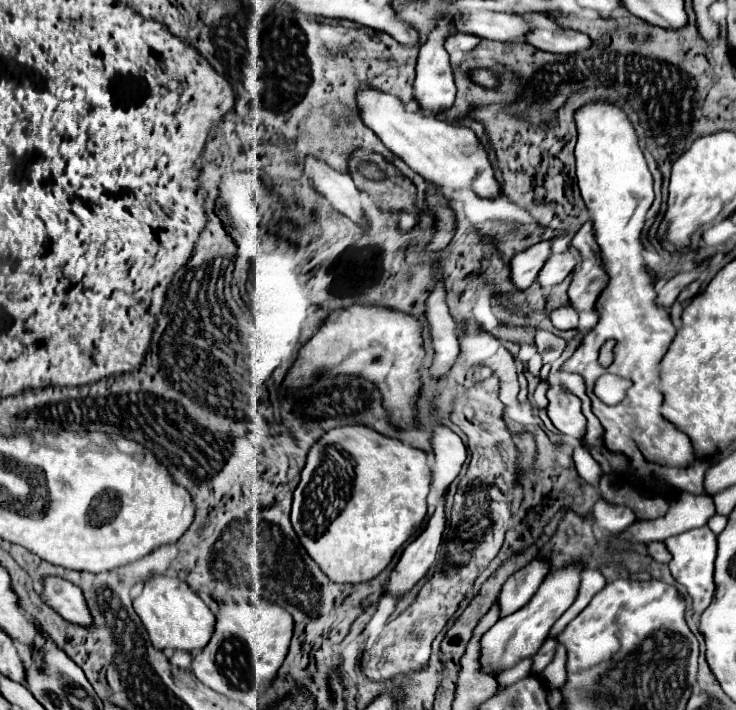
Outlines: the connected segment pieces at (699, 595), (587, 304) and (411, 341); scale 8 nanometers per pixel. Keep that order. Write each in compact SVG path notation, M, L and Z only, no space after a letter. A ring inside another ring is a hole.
M702 526L702 528L692 528L688 532L682 532L682 534L676 534L676 536L670 536L664 540L668 552L672 554L672 560L670 560L670 572L674 576L674 580L682 586L686 586L692 602L694 602L694 614L702 614L708 604L710 604L710 598L714 594L714 558L716 558L716 536L714 532L708 528L708 526Z
M586 222L578 230L578 234L572 240L572 246L578 248L578 252L580 252L580 266L574 270L568 296L570 296L570 304L578 312L586 312L586 310L594 308L596 298L608 284L606 272L602 270L600 250L592 236L590 222Z
M356 304L346 310L338 310L328 316L320 328L320 334L316 334L300 350L298 362L286 376L286 390L292 392L312 384L316 376L334 376L338 372L360 374L380 388L390 418L400 426L410 426L414 424L414 400L420 392L418 368L424 358L420 330L422 322L386 308ZM340 364L344 364L344 368L340 368Z

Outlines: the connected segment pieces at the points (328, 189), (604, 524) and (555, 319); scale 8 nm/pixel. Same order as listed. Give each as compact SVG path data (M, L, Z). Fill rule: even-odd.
M314 158L304 160L306 174L312 178L316 190L324 196L324 200L338 212L346 214L354 222L366 226L366 218L360 206L360 190L354 186L348 174L340 174L332 170L328 164L318 162Z
M600 498L594 508L592 508L592 514L594 514L594 522L606 530L606 532L616 532L616 530L626 530L634 520L634 512L628 508L628 506L622 506L622 504L610 504L606 502L604 498Z
M560 306L550 312L550 320L558 330L570 330L578 328L578 314L572 306Z

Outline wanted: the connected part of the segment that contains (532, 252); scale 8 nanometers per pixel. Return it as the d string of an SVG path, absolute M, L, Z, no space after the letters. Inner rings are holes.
M542 242L542 244L536 244L530 250L520 252L512 258L510 280L512 280L514 288L528 290L532 286L532 282L536 280L536 274L540 272L540 268L544 266L544 262L550 254L550 248L552 248L550 242Z

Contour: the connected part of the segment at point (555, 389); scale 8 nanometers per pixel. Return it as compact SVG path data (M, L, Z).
M558 382L548 388L548 418L566 436L582 438L586 432L586 416L580 408L580 398L568 394Z

